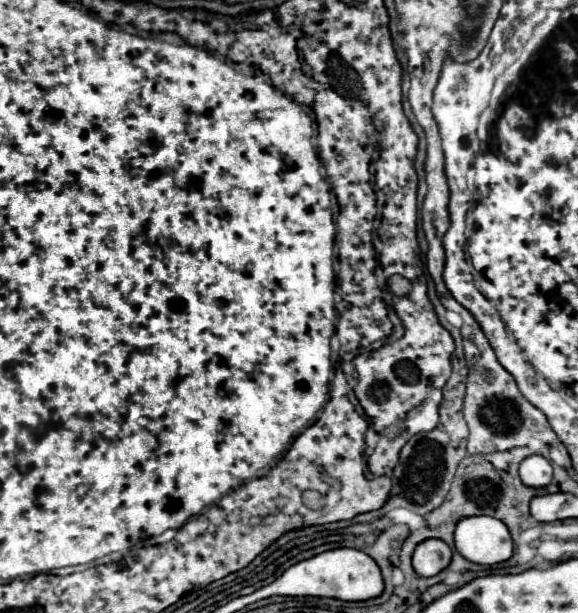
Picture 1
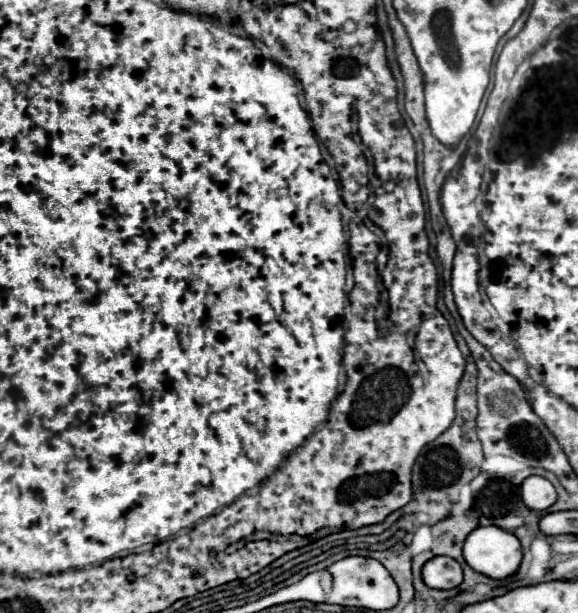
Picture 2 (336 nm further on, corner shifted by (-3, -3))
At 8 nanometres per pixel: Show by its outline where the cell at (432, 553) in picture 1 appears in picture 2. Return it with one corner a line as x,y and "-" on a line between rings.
433,557
423,567
423,581
431,589
455,589
463,581
463,571
451,557

